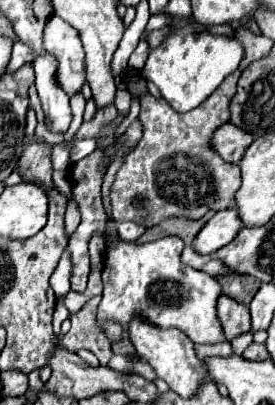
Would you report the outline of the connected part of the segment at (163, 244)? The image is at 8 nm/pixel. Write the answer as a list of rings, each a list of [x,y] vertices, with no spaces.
[[[166,235],[152,243],[134,243],[118,239],[114,245],[106,243],[106,261],[102,271],[104,295],[98,305],[98,319],[116,319],[124,327],[120,343],[112,343],[114,353],[134,353],[128,341],[128,321],[134,313],[140,313],[150,323],[168,329],[178,327],[194,337],[194,343],[218,343],[224,341],[224,331],[216,317],[216,299],[220,295],[220,283],[202,271],[196,271],[180,261],[184,241],[176,235]]]

